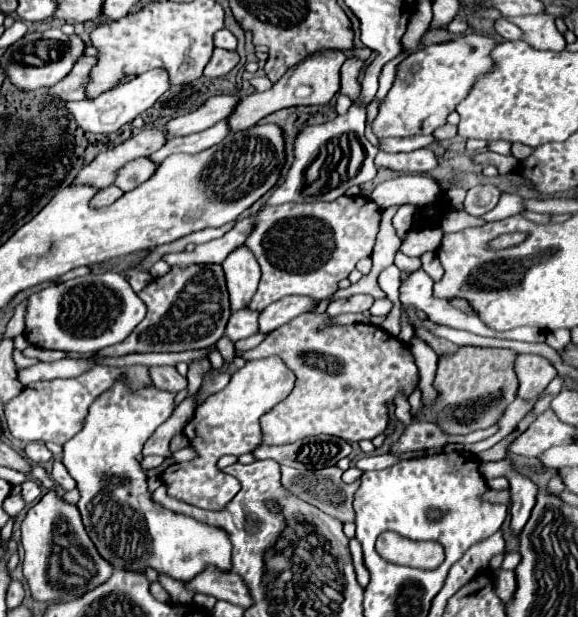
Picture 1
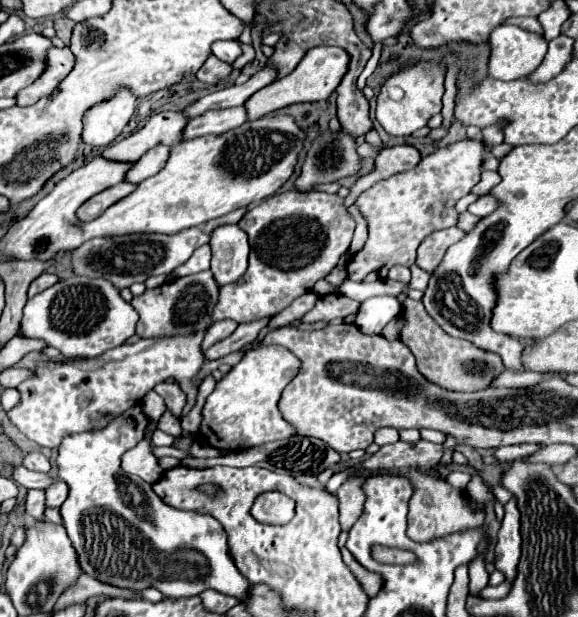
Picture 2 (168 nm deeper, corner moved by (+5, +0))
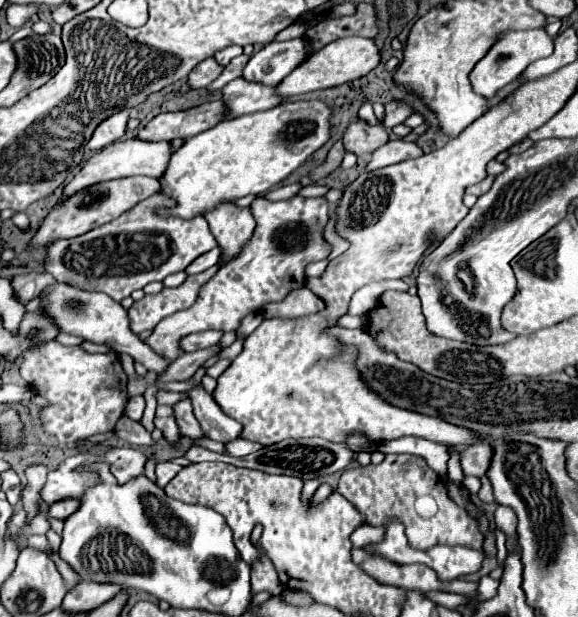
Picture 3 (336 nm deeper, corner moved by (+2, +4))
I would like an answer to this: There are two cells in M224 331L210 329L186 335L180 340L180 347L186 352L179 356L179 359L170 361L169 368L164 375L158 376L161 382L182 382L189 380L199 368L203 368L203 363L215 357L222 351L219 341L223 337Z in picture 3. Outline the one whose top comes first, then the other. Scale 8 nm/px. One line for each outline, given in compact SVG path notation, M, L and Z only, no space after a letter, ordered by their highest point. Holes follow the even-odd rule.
M215 329L191 333L191 335L186 335L184 339L180 340L180 347L186 353L197 351L198 349L206 349L219 344L223 335L224 331Z
M215 344L206 349L198 349L197 351L182 354L179 359L170 361L169 368L164 372L164 375L158 376L158 379L161 382L189 380L199 368L203 368L203 363L207 359L215 357L218 352L222 351L222 348L220 344Z

